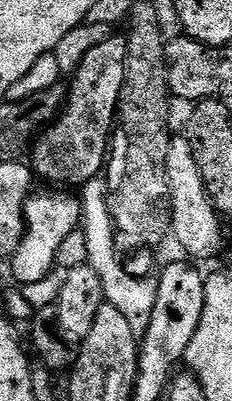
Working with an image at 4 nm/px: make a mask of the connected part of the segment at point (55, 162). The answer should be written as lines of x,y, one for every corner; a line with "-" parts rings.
110,34
100,45
85,54
79,68
70,77
63,111
34,137
29,164
38,179
40,176
48,180
51,186
84,186
104,171
109,156
109,141
119,110
126,57
127,38
123,34

